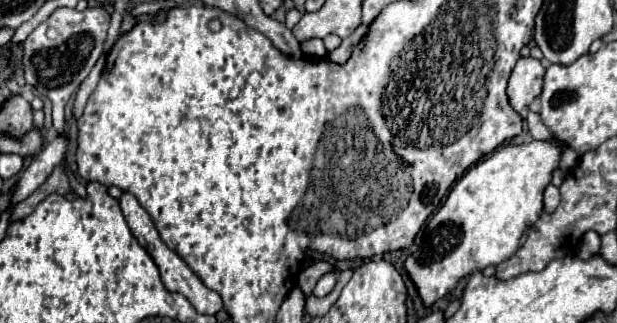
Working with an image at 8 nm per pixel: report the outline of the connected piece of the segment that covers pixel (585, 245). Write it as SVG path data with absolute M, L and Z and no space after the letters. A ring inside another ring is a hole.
M587 231L587 233L581 237L577 255L579 255L581 259L589 259L589 257L595 255L595 253L599 253L599 235L593 233L593 231Z

